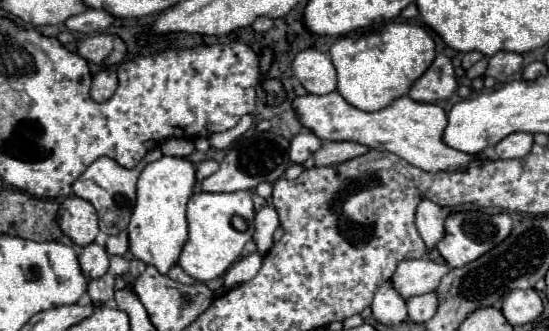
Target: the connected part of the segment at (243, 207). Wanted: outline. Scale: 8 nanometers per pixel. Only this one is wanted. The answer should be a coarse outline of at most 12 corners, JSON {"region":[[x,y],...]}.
{"region":[[195,192],[179,266],[223,276],[253,236],[251,192]]}

